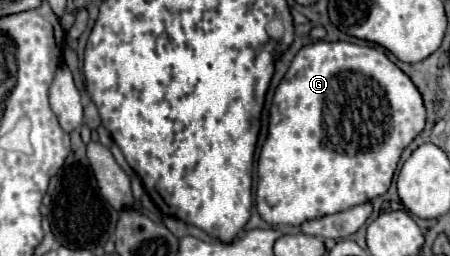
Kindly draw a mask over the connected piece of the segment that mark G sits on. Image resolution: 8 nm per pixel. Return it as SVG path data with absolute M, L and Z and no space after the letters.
M316 41L298 51L294 57L288 73L284 75L282 83L276 89L274 103L270 109L270 129L268 129L268 139L262 147L260 159L258 159L258 185L256 185L256 209L260 217L270 223L270 225L300 225L308 219L318 219L324 215L332 215L336 211L346 211L348 207L356 207L362 203L368 203L380 195L384 195L392 183L392 175L396 171L396 165L400 161L402 149L424 129L424 119L426 119L426 109L422 105L422 97L414 83L404 75L382 51L368 47L368 45L356 45L356 43L346 43L346 41Z

